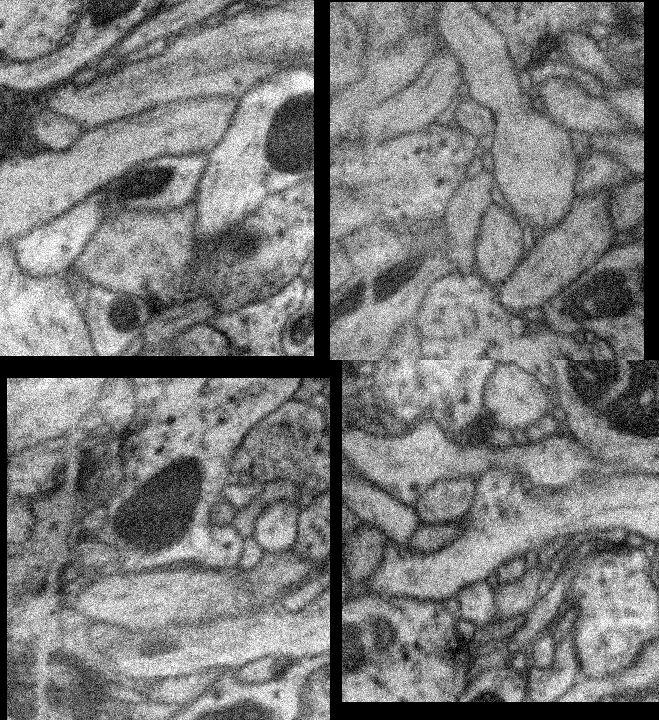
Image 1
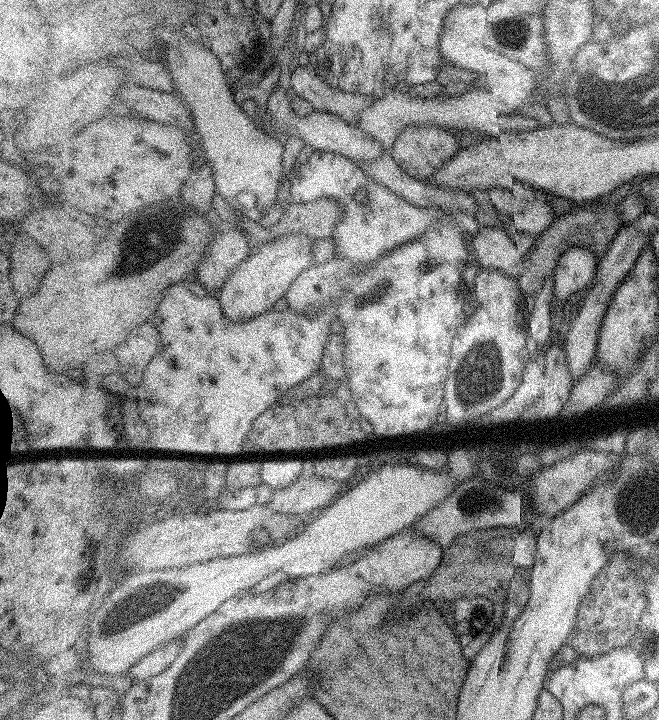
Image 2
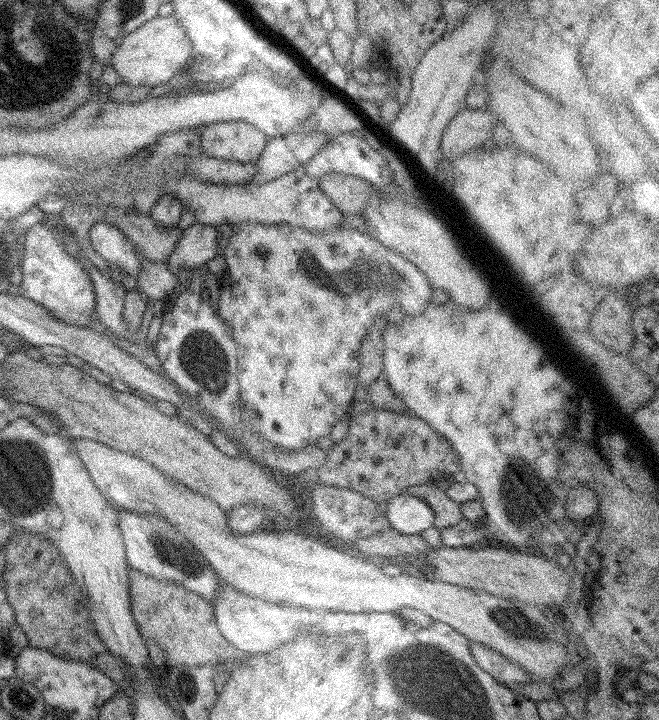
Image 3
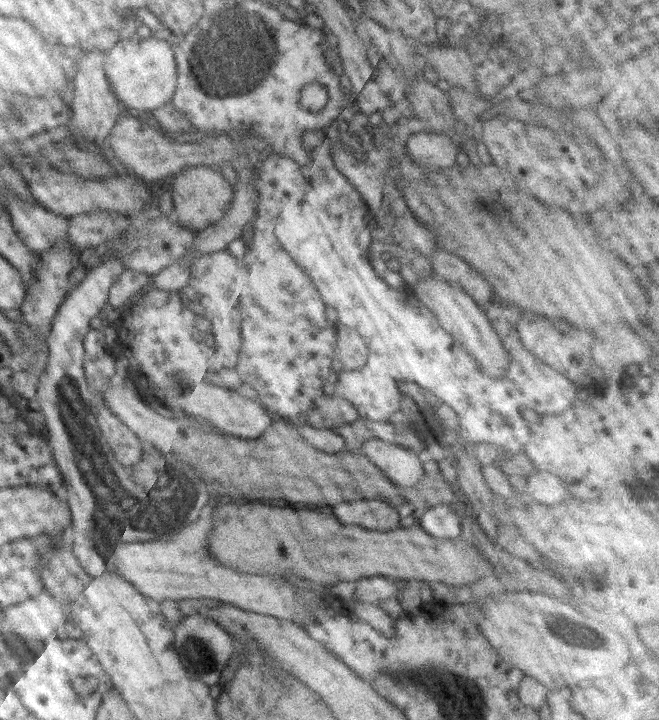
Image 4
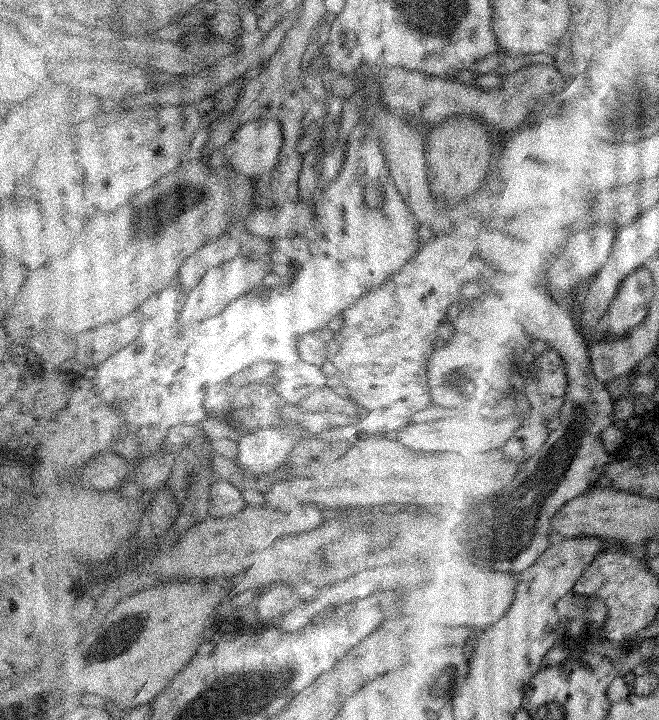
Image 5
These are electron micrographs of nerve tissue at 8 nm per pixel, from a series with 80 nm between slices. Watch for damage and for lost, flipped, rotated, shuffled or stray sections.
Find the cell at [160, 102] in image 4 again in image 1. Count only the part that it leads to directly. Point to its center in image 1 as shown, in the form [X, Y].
[515, 398]

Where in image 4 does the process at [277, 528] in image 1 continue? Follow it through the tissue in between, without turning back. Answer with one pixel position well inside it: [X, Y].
[399, 465]

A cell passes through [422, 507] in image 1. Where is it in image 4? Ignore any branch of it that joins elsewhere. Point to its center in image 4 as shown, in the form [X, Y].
[200, 195]

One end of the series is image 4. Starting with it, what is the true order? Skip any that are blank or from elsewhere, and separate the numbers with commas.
4, 5, 2, 3, 1

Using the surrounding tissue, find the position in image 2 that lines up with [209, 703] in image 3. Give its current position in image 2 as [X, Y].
[457, 631]

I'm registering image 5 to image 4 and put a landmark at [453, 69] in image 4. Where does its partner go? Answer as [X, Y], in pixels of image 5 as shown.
[242, 58]

